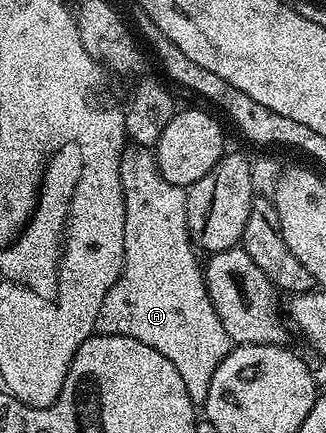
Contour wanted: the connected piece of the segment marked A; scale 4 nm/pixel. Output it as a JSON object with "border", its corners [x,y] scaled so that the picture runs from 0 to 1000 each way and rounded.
{"border":[[[383,333],[365,372],[387,522],[377,531],[380,621],[313,695],[294,764],[383,774],[485,806],[571,887],[592,931],[620,935],[644,908],[656,852],[718,799],[638,684],[638,656],[604,603],[571,501],[574,439],[521,425],[482,390],[469,342]]]}

